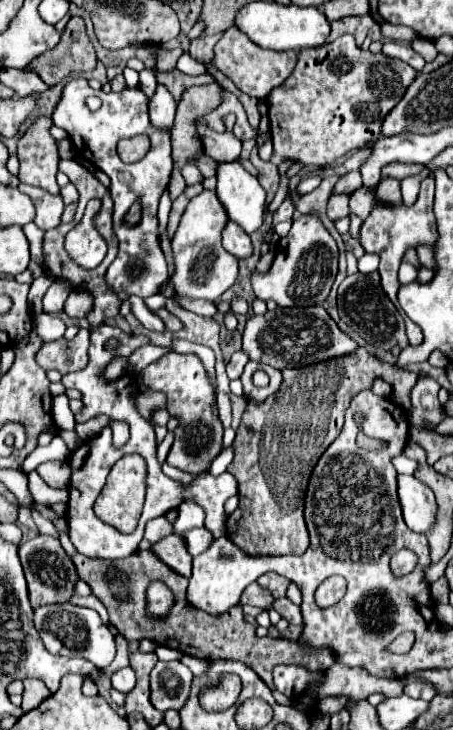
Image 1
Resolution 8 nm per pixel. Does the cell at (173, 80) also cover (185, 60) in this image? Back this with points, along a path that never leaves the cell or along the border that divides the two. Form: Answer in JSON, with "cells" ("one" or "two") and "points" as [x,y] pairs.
{"cells":"two","points":[[175,68],[191,76],[200,76],[209,73]]}

